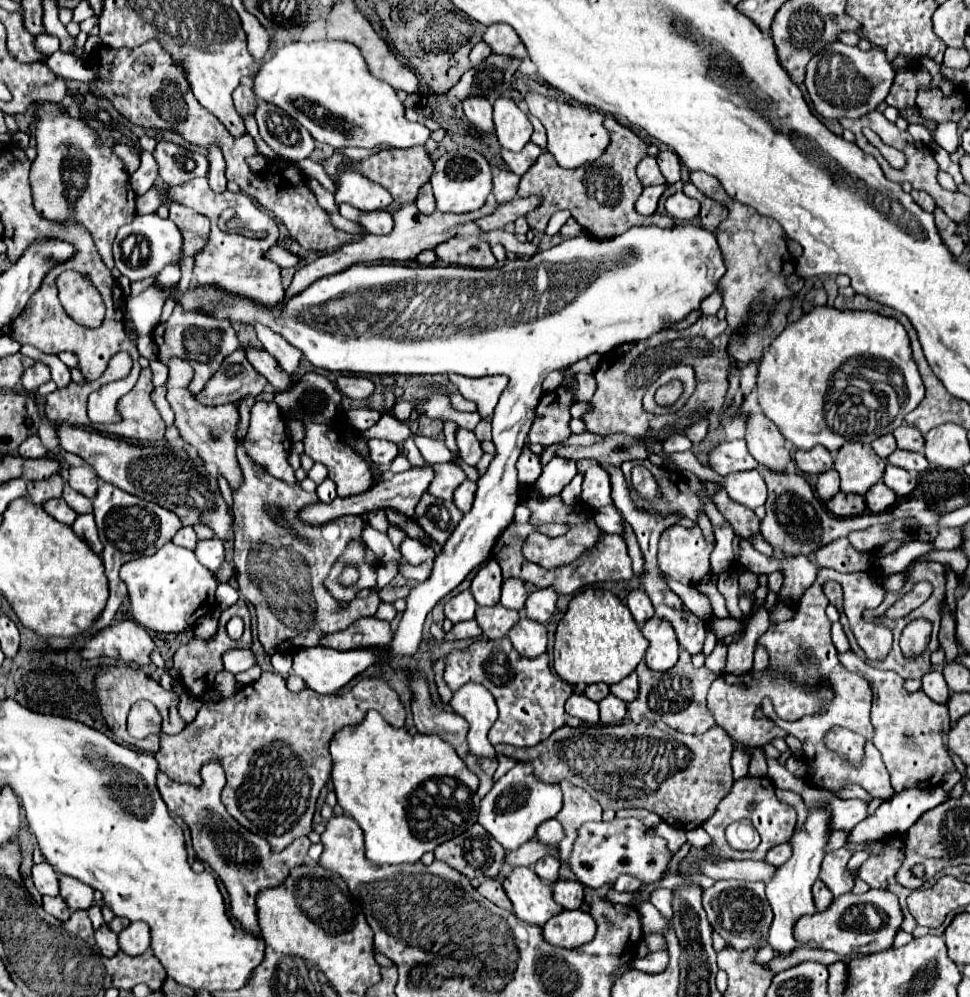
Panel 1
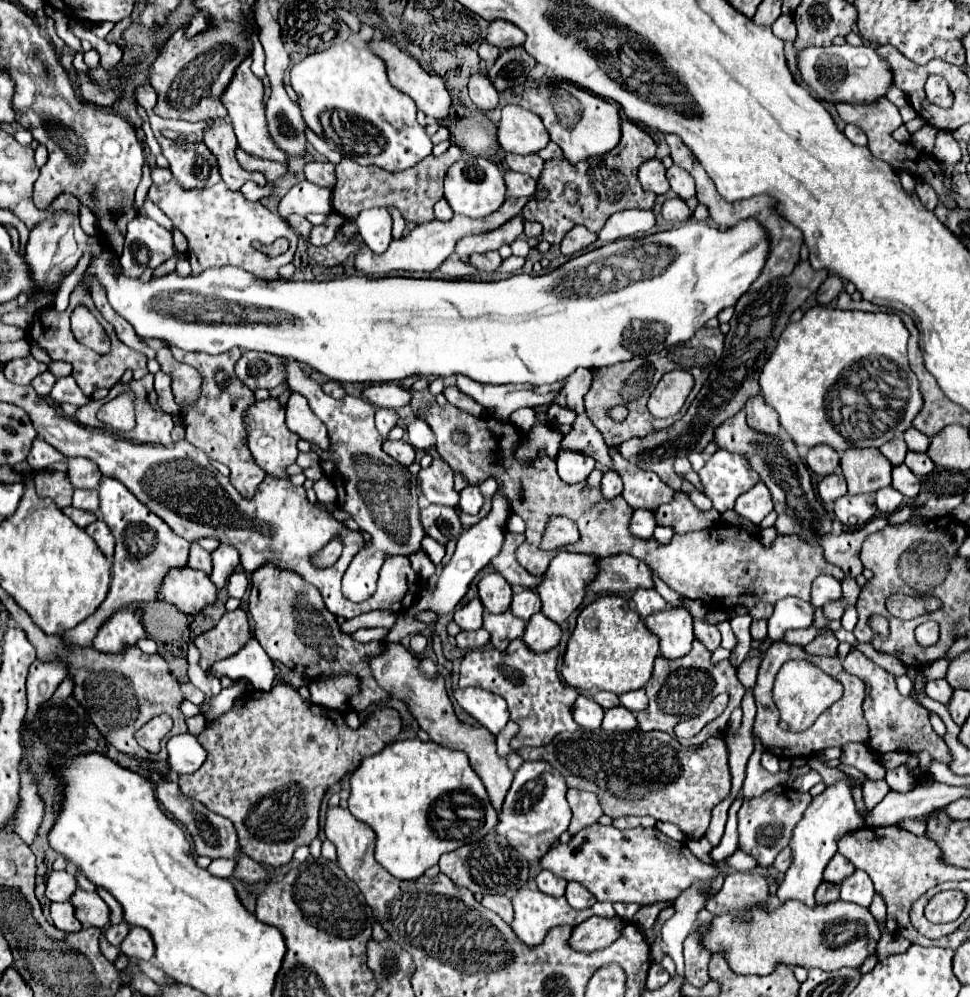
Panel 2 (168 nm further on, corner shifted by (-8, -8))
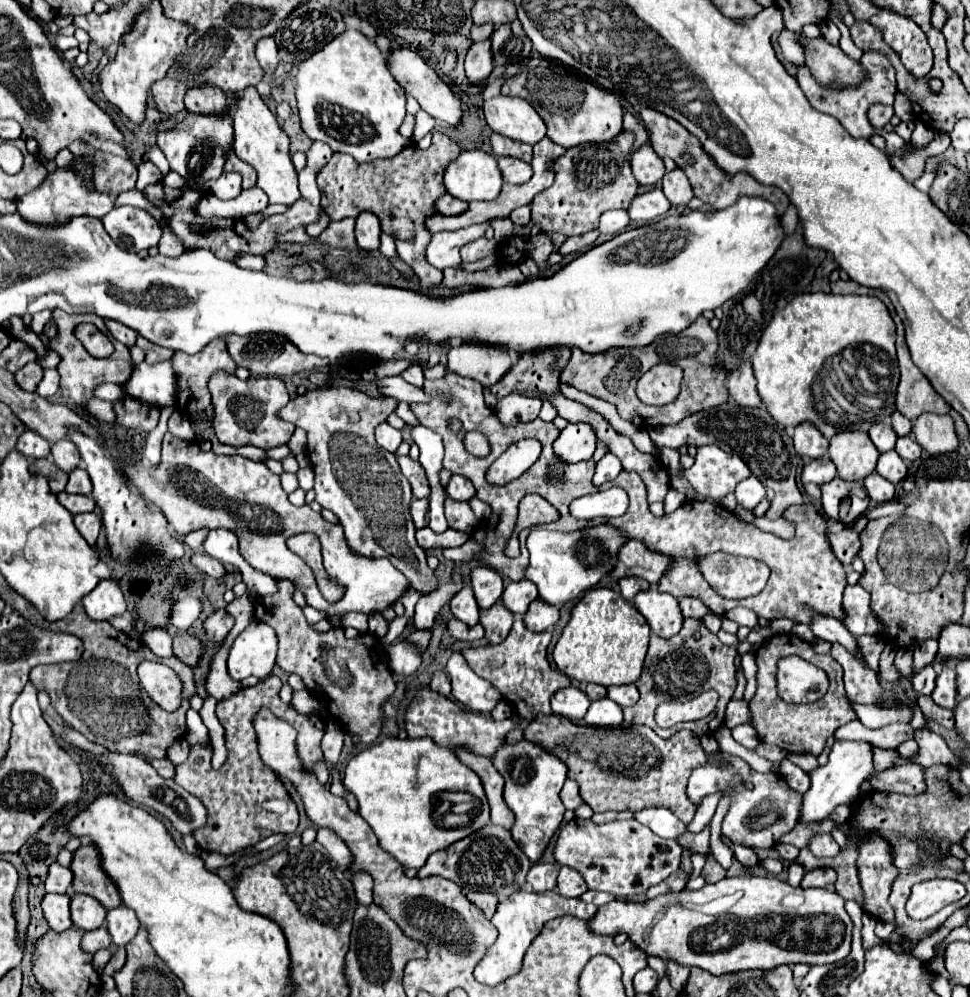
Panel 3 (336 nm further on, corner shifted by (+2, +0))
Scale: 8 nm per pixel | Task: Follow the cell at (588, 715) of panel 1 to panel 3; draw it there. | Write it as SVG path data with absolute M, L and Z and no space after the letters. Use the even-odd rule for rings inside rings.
M574 685L556 691L552 697L552 711L572 721L580 721L586 715L588 707L590 707L590 699Z

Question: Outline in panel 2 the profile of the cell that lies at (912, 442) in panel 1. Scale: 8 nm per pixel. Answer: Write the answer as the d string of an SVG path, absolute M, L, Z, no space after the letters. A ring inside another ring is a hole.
M914 427L906 429L904 439L906 439L910 451L922 451L922 453L928 451L928 443L930 443L930 439L928 439L924 433L920 433L918 429L914 429Z

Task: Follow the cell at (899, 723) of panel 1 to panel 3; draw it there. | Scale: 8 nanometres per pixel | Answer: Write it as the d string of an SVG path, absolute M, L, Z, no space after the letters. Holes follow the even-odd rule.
M834 643L830 655L842 665L844 669L844 683L846 683L846 695L850 697L850 701L860 703L860 705L876 705L876 699L896 699L896 703L900 701L896 697L894 691L884 689L878 683L876 671L862 661L858 655L852 655L844 645Z

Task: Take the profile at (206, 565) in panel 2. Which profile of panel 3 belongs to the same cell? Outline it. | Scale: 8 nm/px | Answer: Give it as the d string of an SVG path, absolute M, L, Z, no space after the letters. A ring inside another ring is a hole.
M194 553L194 555L190 557L190 561L192 561L192 565L194 565L200 573L206 573L206 575L210 575L210 577L214 577L214 579L222 579L222 575L226 573L226 569L224 569L222 563L218 563L216 559L212 559L212 557L204 555L204 553Z

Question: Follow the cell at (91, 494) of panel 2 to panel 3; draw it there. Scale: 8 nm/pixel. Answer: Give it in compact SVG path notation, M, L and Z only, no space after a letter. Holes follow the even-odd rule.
M78 467L78 469L74 469L74 471L70 473L66 491L68 491L68 493L78 493L78 495L90 495L90 493L92 493L90 477L88 477L88 473L86 473L82 467Z

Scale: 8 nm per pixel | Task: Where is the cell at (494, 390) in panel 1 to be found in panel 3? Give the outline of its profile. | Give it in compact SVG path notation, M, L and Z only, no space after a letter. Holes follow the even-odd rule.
M464 343L460 347L452 347L448 351L446 369L478 381L484 387L498 383L514 365L514 355L508 351L502 353L498 349L490 349L488 345Z

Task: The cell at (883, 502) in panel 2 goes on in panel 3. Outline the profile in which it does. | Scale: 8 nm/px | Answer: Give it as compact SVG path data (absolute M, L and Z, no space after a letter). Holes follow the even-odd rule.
M878 473L868 475L868 477L864 479L864 487L866 487L866 491L868 491L868 495L870 495L870 499L872 499L874 503L886 503L886 501L890 501L890 499L894 497L894 493L896 493L896 487L894 487L890 481L886 481L884 477L880 477Z

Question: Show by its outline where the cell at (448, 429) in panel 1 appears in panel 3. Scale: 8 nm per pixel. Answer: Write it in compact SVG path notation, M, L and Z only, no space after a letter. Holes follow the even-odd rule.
M418 365L408 367L404 372L401 373L401 376L409 383L417 387L423 387L425 377L422 368Z

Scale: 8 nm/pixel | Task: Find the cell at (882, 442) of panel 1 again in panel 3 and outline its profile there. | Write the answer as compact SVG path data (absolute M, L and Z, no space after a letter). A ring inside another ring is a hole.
M874 423L874 425L870 427L868 435L870 435L872 443L876 445L876 449L878 449L880 453L892 451L894 445L896 445L896 439L898 439L896 433L894 433L894 429L892 429L888 423Z

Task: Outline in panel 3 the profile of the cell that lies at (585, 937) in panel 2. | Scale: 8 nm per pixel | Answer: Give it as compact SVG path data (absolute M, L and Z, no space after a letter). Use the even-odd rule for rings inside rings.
M738 875L738 877L726 877L714 885L704 885L698 891L668 893L644 903L634 903L634 901L606 903L598 907L592 919L588 919L588 927L592 927L592 933L598 935L628 933L630 941L634 941L648 955L674 959L680 965L690 965L690 967L696 965L710 971L712 975L724 975L746 969L776 969L778 965L794 965L794 963L824 965L824 963L842 961L850 953L854 923L848 911L844 909L844 899L836 895L836 891L790 887L788 883L776 877Z

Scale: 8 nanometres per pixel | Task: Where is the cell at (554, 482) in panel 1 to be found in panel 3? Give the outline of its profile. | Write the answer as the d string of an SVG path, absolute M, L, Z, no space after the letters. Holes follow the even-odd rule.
M566 425L554 441L554 455L564 463L578 463L592 457L596 449L596 435L590 425Z

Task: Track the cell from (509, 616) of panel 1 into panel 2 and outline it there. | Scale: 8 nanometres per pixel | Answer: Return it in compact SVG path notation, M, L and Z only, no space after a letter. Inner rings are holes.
M510 611L500 613L500 615L486 613L484 615L484 629L490 633L490 643L496 649L506 651L506 647L510 645L510 641L514 641L516 637L524 635L526 621L514 617Z

